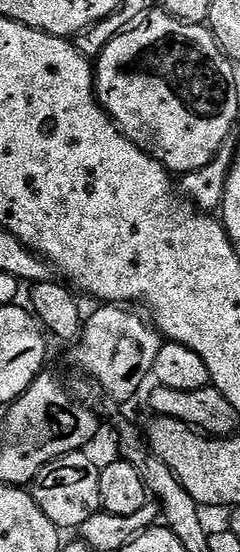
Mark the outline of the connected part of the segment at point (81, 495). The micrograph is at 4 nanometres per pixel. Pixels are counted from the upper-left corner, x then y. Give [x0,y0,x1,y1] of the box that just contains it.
[31,450,102,529]

